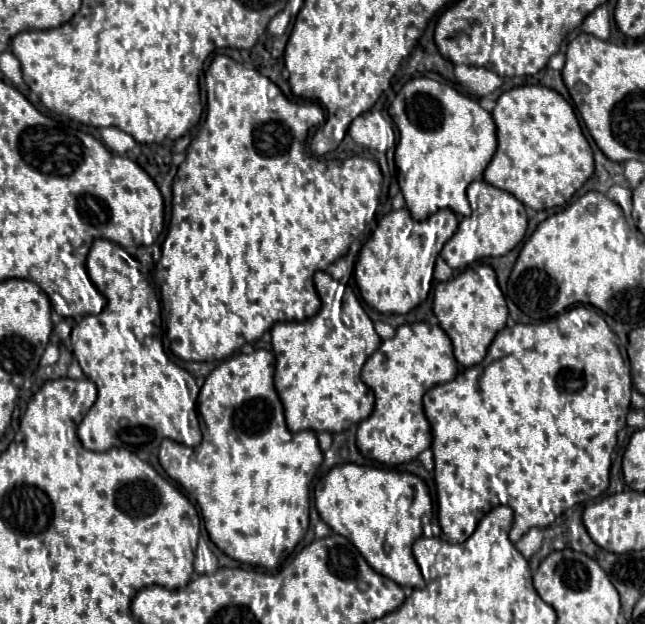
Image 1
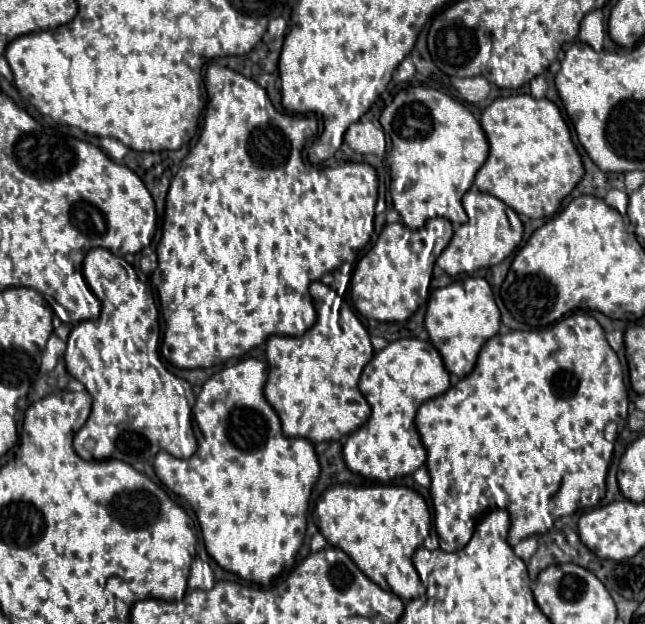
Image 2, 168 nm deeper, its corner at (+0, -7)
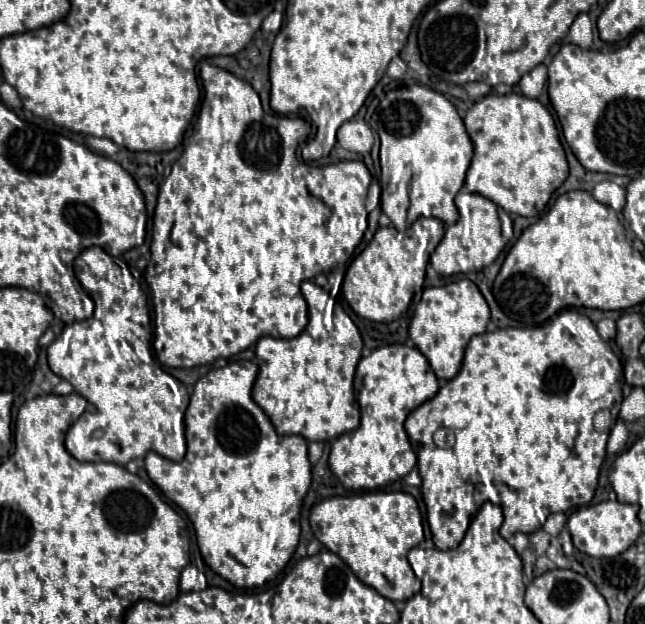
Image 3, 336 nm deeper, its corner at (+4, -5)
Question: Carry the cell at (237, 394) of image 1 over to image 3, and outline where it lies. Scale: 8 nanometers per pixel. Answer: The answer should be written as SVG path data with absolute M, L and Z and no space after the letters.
M232 361L225 367L220 369L212 369L210 373L206 373L204 377L200 377L200 381L196 383L194 387L194 393L192 393L192 399L190 399L190 405L186 409L186 415L184 415L184 423L186 423L186 445L188 445L188 451L186 451L186 457L176 463L176 461L170 461L154 451L150 451L146 455L146 471L152 479L152 483L158 485L162 489L162 493L174 501L176 505L180 505L184 509L184 513L190 517L192 525L194 525L194 531L196 531L196 541L198 541L198 547L200 547L200 553L206 561L206 565L218 573L220 577L228 579L232 585L236 587L244 587L244 589L254 589L254 587L262 587L264 583L272 581L278 577L278 573L284 571L286 563L290 561L296 545L298 545L298 537L300 537L300 507L302 507L302 499L312 483L312 465L308 461L308 441L302 439L300 435L278 435L274 431L274 425L270 423L268 415L254 403L252 399L252 387L254 387L254 381L256 381L256 375L258 375L258 365L252 363L252 361Z

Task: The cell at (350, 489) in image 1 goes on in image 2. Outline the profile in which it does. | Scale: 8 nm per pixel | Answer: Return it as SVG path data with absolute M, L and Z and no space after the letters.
M334 485L318 497L314 521L326 541L342 549L358 565L358 569L362 569L362 573L366 573L366 577L370 577L378 587L398 595L402 601L420 597L422 581L412 565L412 555L418 547L422 547L424 539L428 537L430 511L426 507L426 501L416 491L396 485Z

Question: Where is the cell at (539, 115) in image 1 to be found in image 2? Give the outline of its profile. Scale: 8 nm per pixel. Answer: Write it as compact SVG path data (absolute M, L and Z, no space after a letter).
M530 95L500 97L484 109L480 125L486 133L490 153L478 169L474 185L504 201L518 215L532 219L552 217L562 199L584 175L580 155L558 107L550 99L536 101Z

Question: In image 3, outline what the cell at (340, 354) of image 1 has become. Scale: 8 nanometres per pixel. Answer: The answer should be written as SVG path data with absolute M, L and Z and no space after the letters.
M304 281L302 291L308 303L308 327L294 339L262 337L258 341L256 359L260 373L254 383L252 397L270 417L278 435L302 435L308 441L330 441L356 429L360 423L360 407L354 395L353 380L354 369L362 357L362 337L337 299L330 297L314 281Z

